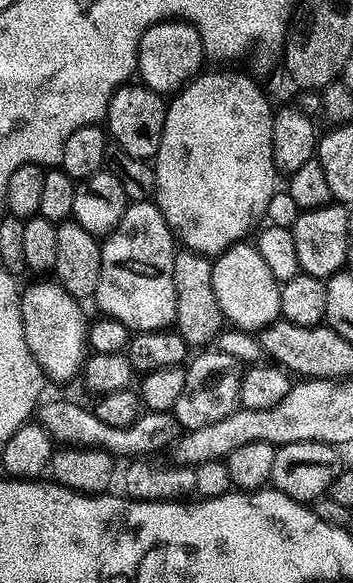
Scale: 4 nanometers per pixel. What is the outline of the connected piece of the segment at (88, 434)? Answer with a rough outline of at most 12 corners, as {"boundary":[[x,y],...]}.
{"boundary":[[71,400],[40,403],[38,423],[63,446],[116,458],[170,449],[181,429],[171,412],[144,411],[109,426]]}

